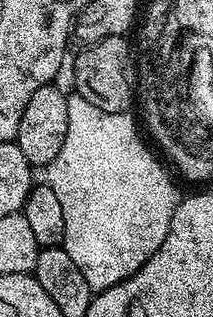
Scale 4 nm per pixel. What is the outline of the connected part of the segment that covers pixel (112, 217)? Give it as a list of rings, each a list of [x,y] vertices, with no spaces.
[[[77,92],[68,96],[67,106],[69,107],[69,131],[65,131],[65,143],[61,143],[61,151],[57,151],[57,159],[53,159],[51,164],[46,166],[45,181],[57,195],[57,199],[61,203],[61,211],[65,215],[65,235],[61,248],[67,252],[69,259],[73,259],[73,263],[77,263],[77,271],[81,271],[81,275],[85,275],[85,283],[89,283],[92,294],[97,294],[129,279],[157,252],[161,243],[165,243],[165,235],[169,235],[169,223],[173,223],[173,211],[177,211],[181,192],[179,193],[178,187],[171,182],[170,175],[163,170],[162,163],[147,150],[146,143],[139,138],[139,129],[135,126],[130,112],[101,111],[101,107],[93,107],[93,103],[89,103],[89,99],[85,99]]]

